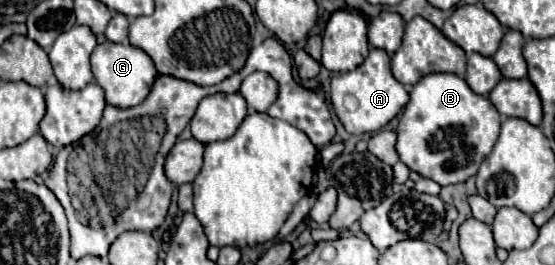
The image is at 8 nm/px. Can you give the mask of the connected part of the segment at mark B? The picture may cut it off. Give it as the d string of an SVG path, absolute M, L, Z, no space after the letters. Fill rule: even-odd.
M431 73L413 87L411 99L403 109L397 127L397 153L411 171L439 185L461 183L473 177L481 161L491 153L499 125L499 111L487 97L477 95L465 79L453 73ZM457 167L471 167L471 171L455 171Z

